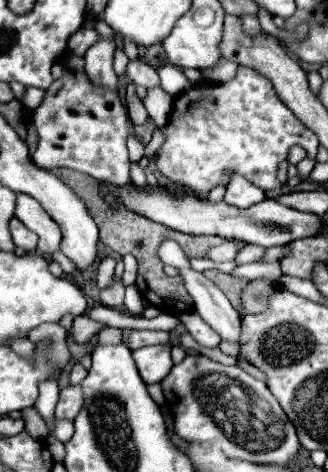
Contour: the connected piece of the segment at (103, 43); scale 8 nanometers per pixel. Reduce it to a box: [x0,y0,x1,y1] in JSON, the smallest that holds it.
[84,18,118,88]

